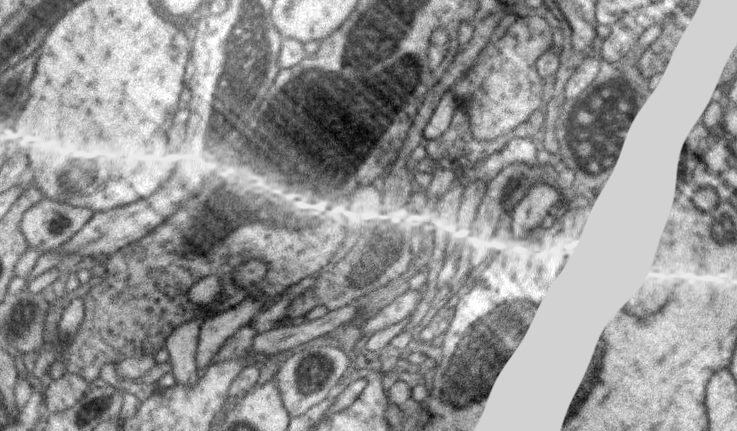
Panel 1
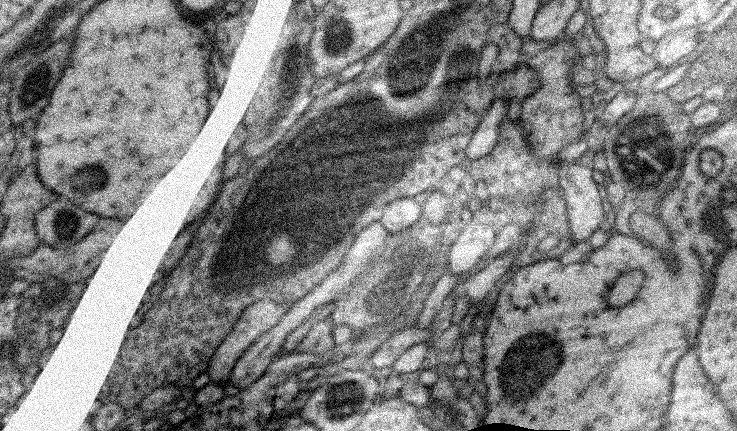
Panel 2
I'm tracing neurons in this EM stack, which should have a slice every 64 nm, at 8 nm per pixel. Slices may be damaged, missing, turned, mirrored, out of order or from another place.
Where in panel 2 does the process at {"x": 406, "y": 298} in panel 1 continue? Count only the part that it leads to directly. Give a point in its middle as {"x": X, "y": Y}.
{"x": 394, "y": 349}

